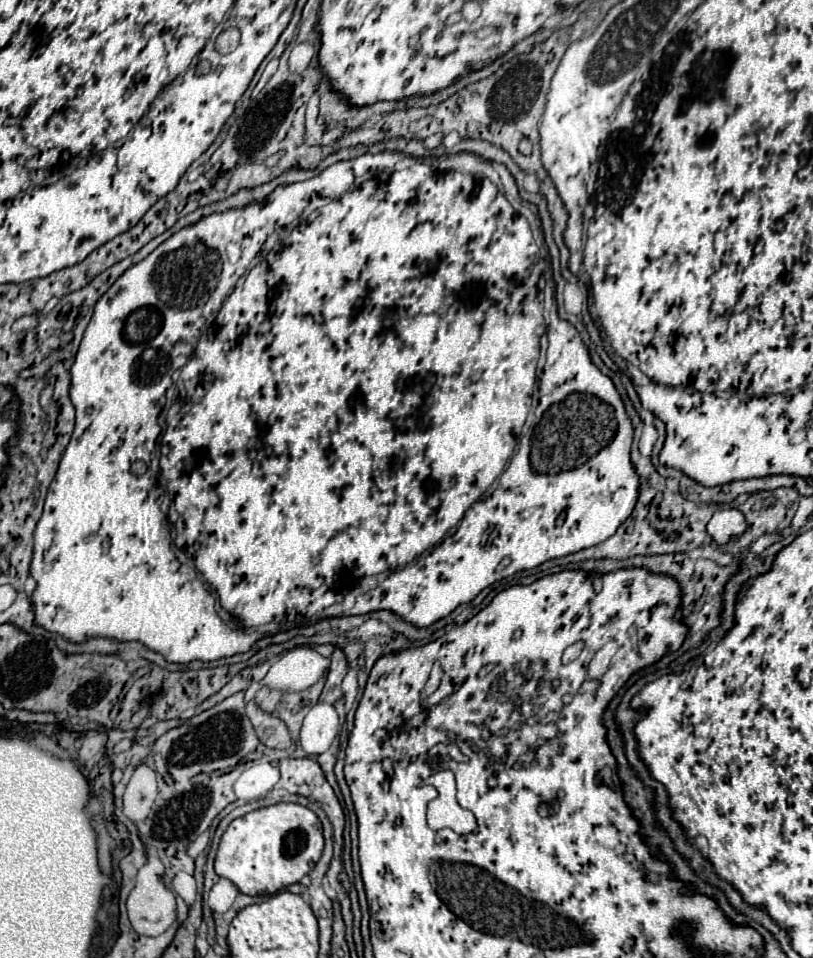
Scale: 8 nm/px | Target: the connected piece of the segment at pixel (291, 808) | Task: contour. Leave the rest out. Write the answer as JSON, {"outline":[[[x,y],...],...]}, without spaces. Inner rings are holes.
{"outline":[[[279,803],[271,807],[263,807],[247,813],[245,817],[235,819],[221,837],[219,851],[215,857],[215,873],[225,877],[237,885],[237,889],[245,895],[273,895],[293,883],[299,883],[305,875],[311,873],[315,863],[323,853],[323,829],[317,815],[297,803]]]}

